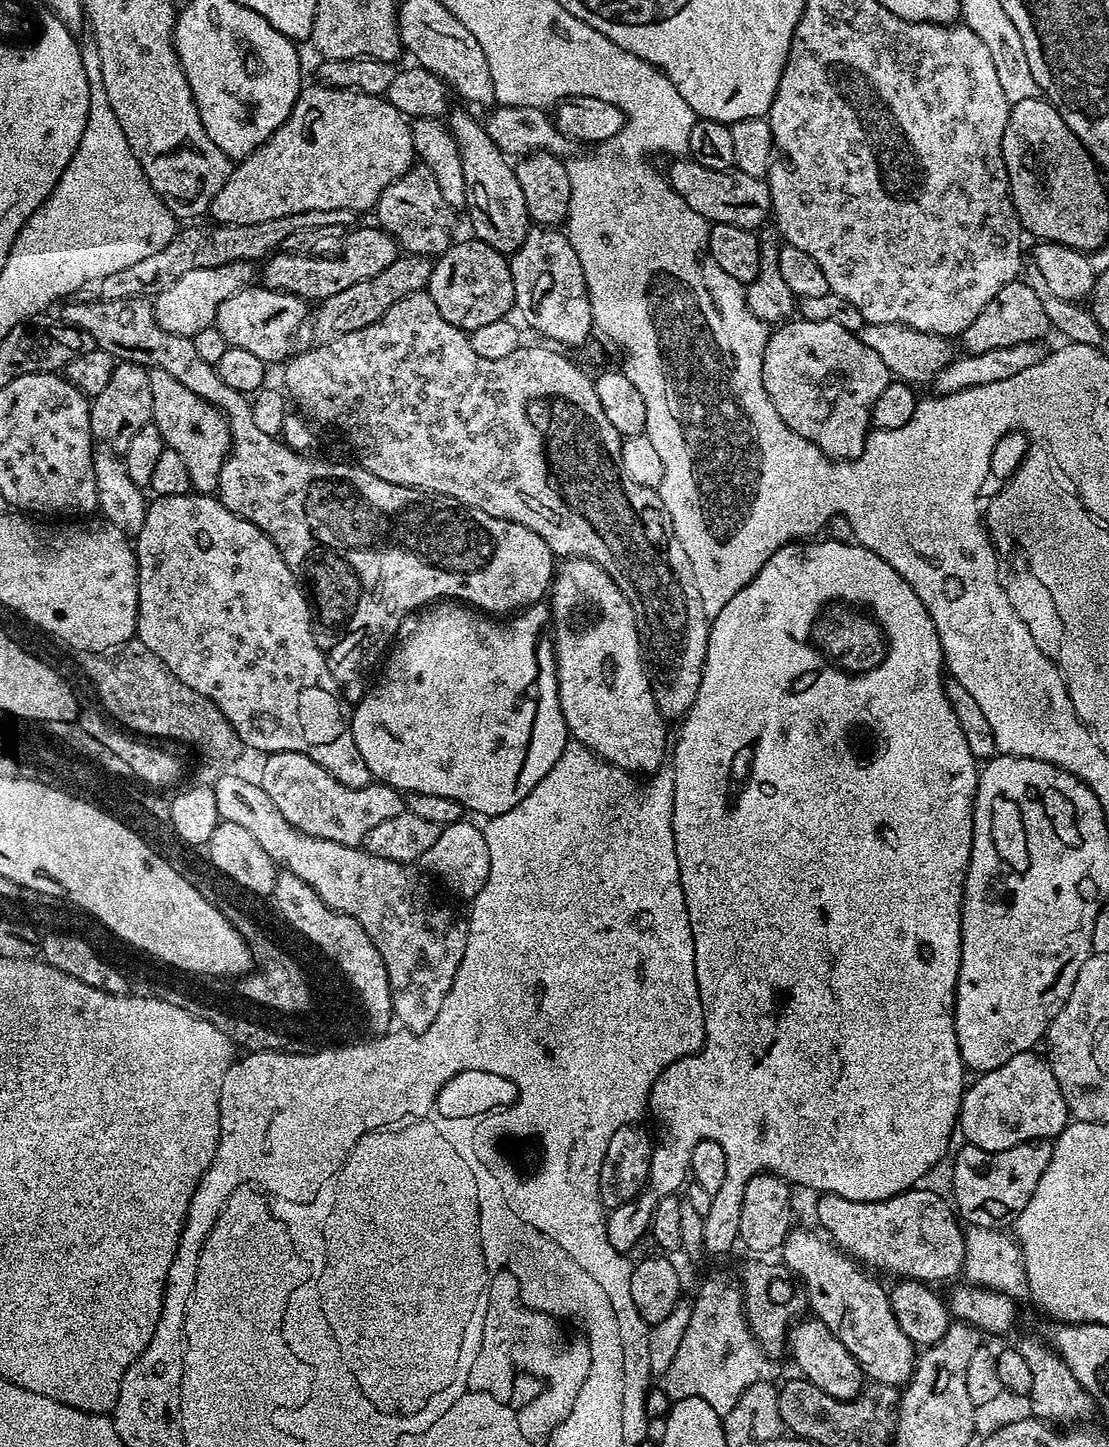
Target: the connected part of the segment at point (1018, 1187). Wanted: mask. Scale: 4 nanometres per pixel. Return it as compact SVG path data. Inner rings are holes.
M1029 1140L1027 1144L1019 1144L1010 1150L987 1152L965 1143L952 1164L951 1199L959 1215L974 1228L1004 1230L1015 1225L1018 1214L1026 1210L1030 1194L1034 1194L1038 1186L1038 1178L1042 1178L1042 1170L1046 1170L1050 1162L1052 1146L1052 1140Z

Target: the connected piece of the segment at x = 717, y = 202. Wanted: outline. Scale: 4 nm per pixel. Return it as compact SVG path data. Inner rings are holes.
M676 158L666 175L672 189L702 218L712 224L729 224L760 230L764 223L769 223L772 216L772 195L767 179L751 176L739 170L706 170L706 166L691 158Z

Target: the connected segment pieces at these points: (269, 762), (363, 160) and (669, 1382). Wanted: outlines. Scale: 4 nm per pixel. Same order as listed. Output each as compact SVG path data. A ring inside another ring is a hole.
M273 752L263 757L264 765L260 768L258 783L266 794L270 794L270 802L286 818L286 822L299 832L305 832L308 836L326 838L330 842L345 844L351 848L363 845L366 834L374 830L382 822L402 814L405 809L405 797L397 789L391 788L388 784L373 782L364 788L351 788L342 786L338 778L334 778L318 762L314 762L306 754L297 752Z
M323 82L315 83L310 85L309 88L308 85L301 87L294 110L290 110L290 118L286 118L286 122L282 122L282 126L278 126L278 130L274 130L272 137L262 146L258 146L258 150L251 152L249 156L244 157L243 160L233 167L230 178L226 178L226 186L222 186L222 190L218 190L218 194L214 198L210 209L210 216L213 216L213 221L217 225L233 224L234 226L245 226L250 223L283 218L286 215L302 214L303 211L350 210L357 214L363 214L367 208L368 211L375 209L378 198L382 194L382 190L386 190L386 186L390 186L398 178L402 178L402 174L406 174L414 167L417 154L412 141L409 117L403 116L387 98L362 94L357 92L355 88L329 88Z
M726 1278L708 1279L691 1301L691 1316L684 1337L667 1372L662 1387L669 1401L698 1397L721 1416L728 1415L738 1398L758 1381L777 1381L780 1366L757 1343L744 1313L743 1291Z

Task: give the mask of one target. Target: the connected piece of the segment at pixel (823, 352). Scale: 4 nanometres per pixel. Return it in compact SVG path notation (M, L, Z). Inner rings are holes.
M789 319L769 335L762 358L762 382L778 418L831 460L857 460L864 452L872 407L890 383L886 362L838 322Z

